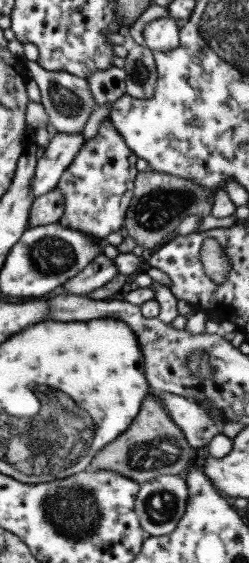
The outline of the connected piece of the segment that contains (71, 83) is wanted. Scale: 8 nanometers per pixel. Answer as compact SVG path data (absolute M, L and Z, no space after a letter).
M25 60L27 79L36 84L40 92L42 106L47 115L47 121L52 123L58 133L74 135L81 133L88 117L95 111L95 100L91 95L88 82L65 72L50 72L41 69L35 62Z

